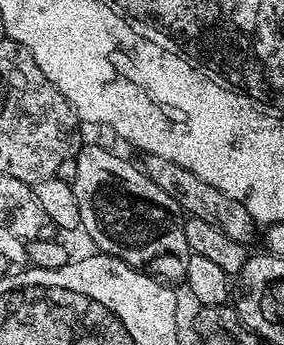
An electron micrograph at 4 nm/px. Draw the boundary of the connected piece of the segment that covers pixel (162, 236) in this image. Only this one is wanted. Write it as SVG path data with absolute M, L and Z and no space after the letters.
M85 144L77 152L76 170L71 181L74 195L78 198L78 211L82 211L80 220L83 232L88 232L95 248L102 253L109 253L126 262L130 267L140 269L152 277L158 277L165 283L183 282L188 276L188 244L184 234L186 214L162 187L150 183L139 164L131 165L124 157L103 149L100 145Z

